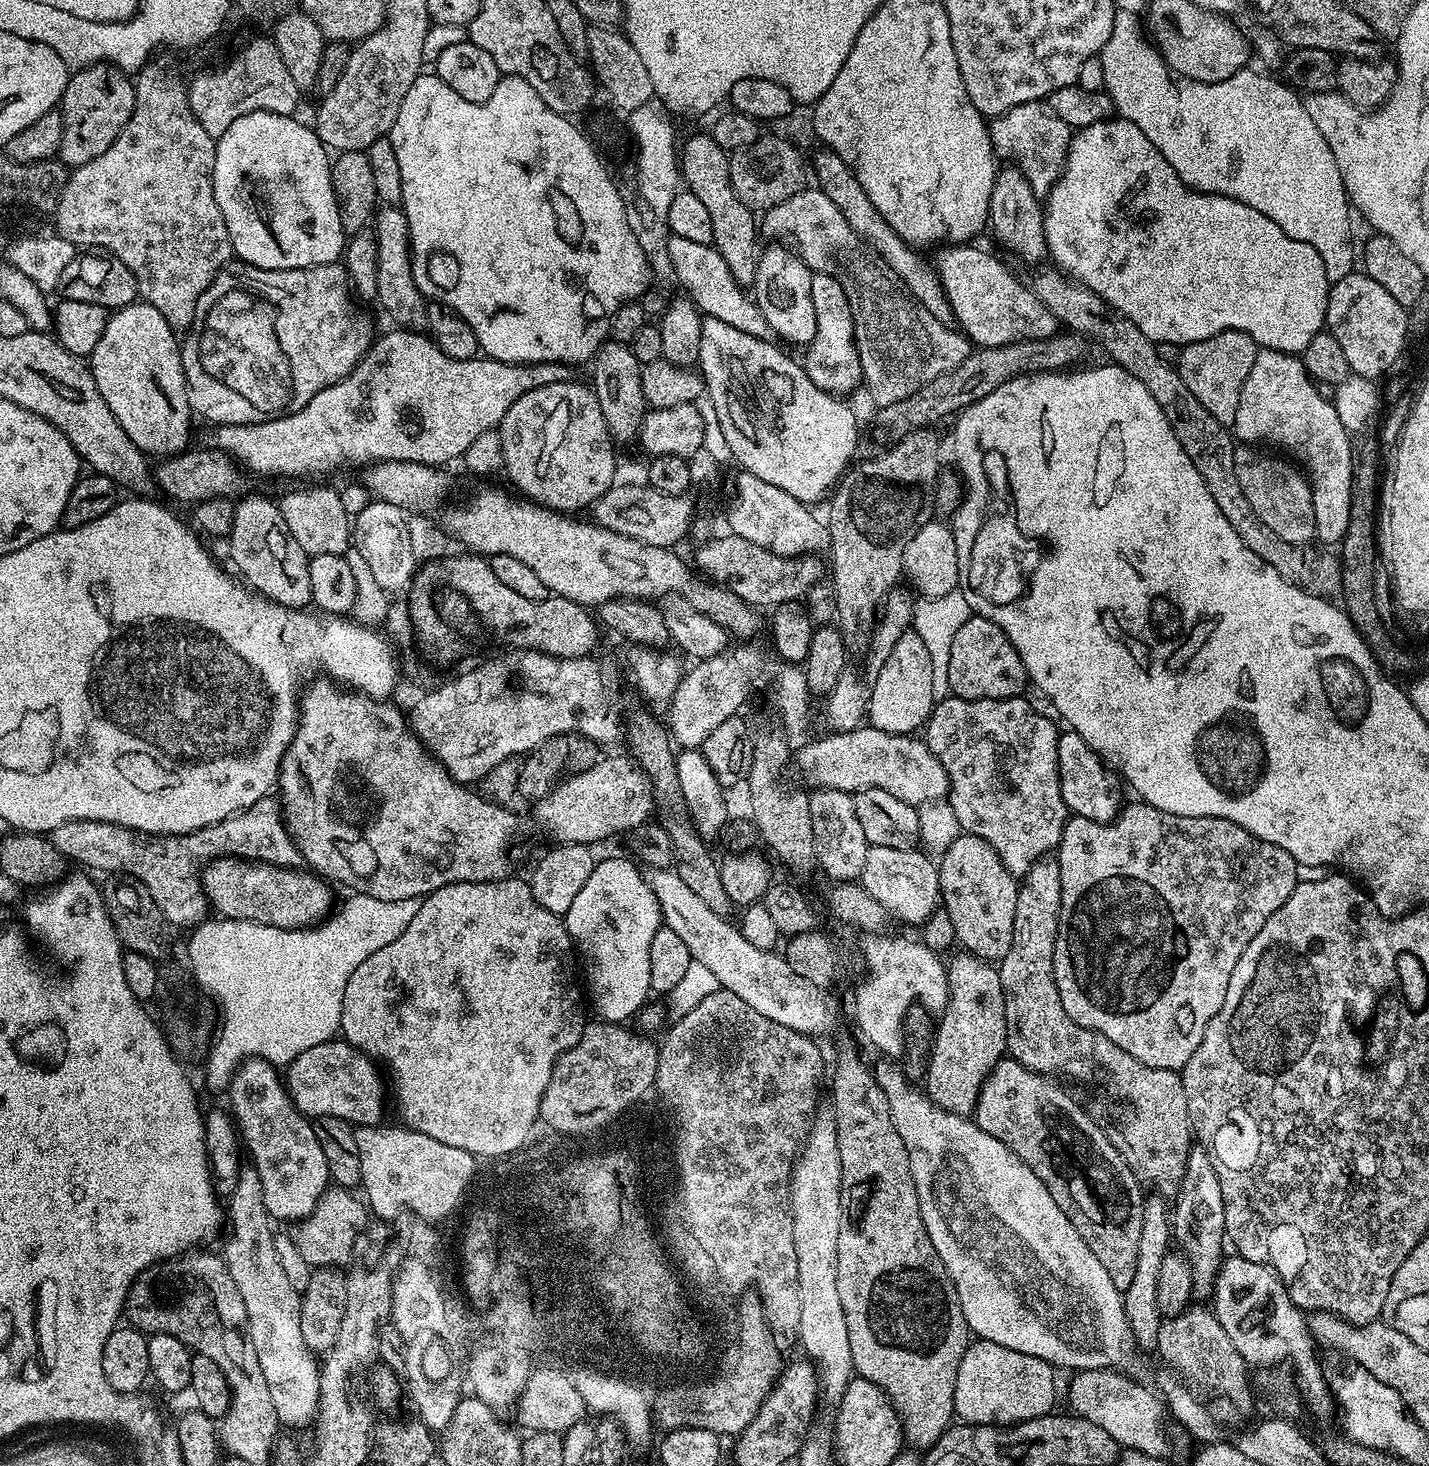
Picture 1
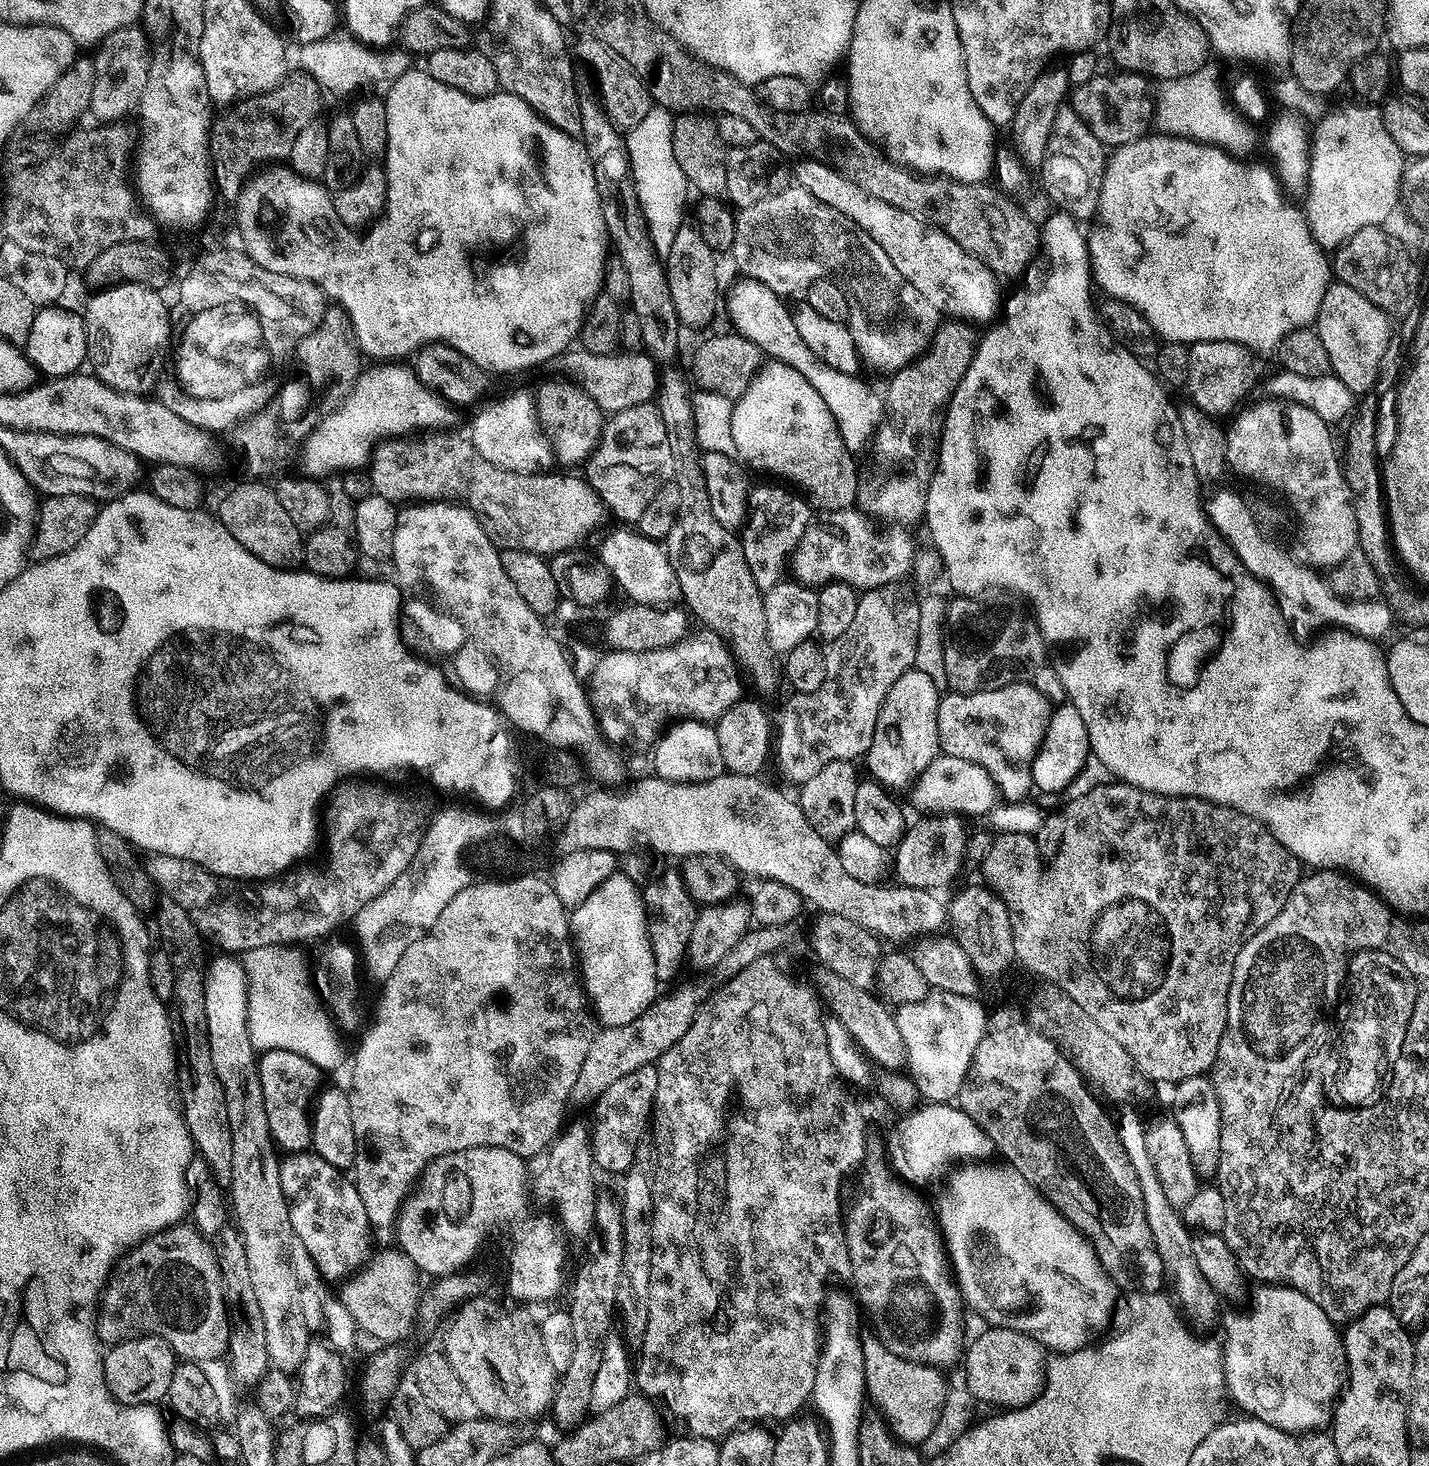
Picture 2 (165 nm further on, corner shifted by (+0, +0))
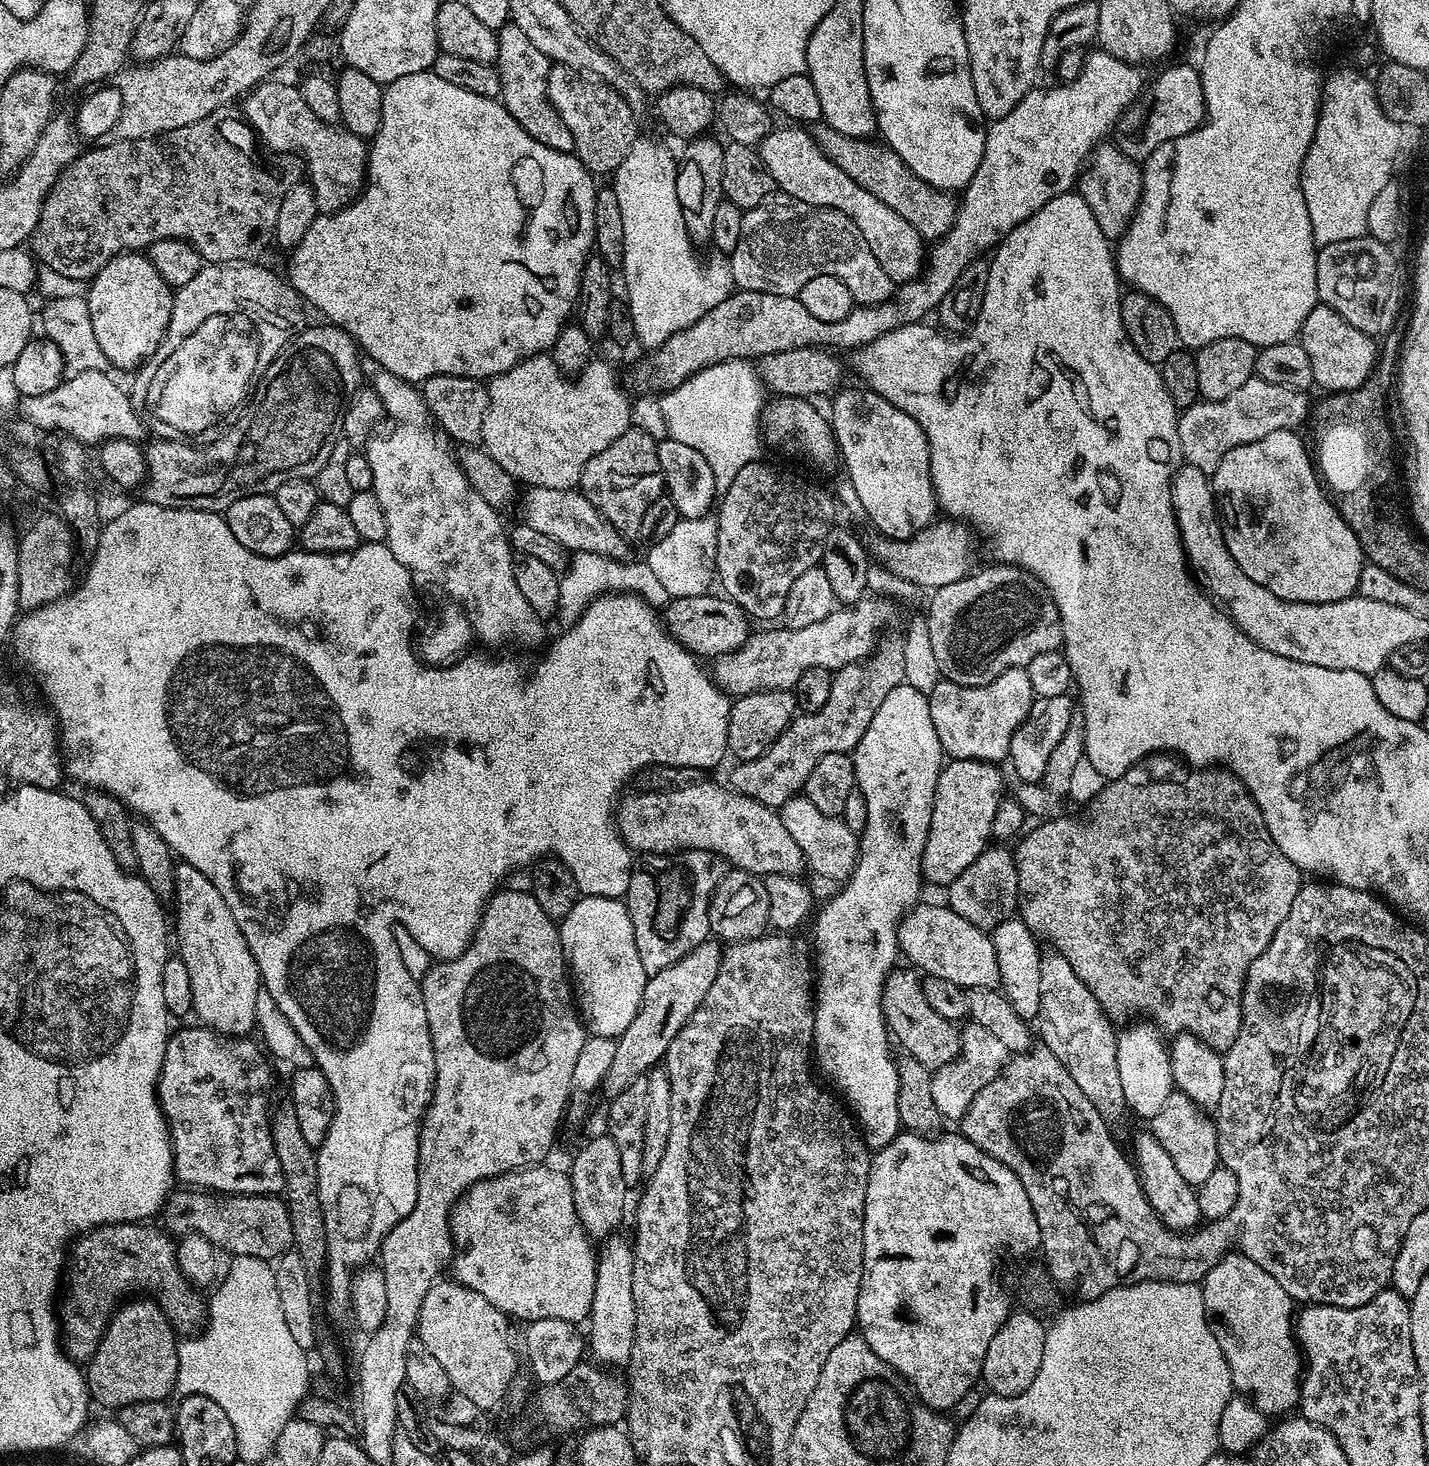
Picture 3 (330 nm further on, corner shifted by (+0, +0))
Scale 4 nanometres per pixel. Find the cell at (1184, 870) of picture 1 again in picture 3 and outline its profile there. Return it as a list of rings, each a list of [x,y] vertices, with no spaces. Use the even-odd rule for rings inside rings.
[[[1213,766],[1203,770],[1192,770],[1189,773],[1189,776],[1185,780],[1164,780],[1161,784],[1136,785],[1131,784],[1131,779],[1128,778],[1107,781],[1098,795],[1086,804],[1088,821],[1085,824],[1079,824],[1076,820],[1053,818],[1037,823],[1036,825],[1038,826],[1033,832],[1030,832],[1030,830],[1025,831],[1022,836],[1024,841],[1017,848],[1014,848],[1016,869],[1018,870],[1018,890],[1020,891],[1018,916],[1019,919],[1024,921],[1025,926],[1029,928],[1035,937],[1041,941],[1049,940],[1052,943],[1051,947],[1059,952],[1061,956],[1067,958],[1074,970],[1074,974],[1078,974],[1078,978],[1082,978],[1082,982],[1086,982],[1086,986],[1092,991],[1094,998],[1098,998],[1098,1002],[1104,1008],[1105,1014],[1113,1021],[1119,1022],[1119,1020],[1124,1019],[1124,1021],[1127,1021],[1129,1018],[1139,1017],[1136,1015],[1141,1012],[1144,1015],[1141,1017],[1147,1018],[1151,1023],[1155,1024],[1161,1033],[1175,1034],[1178,1032],[1189,1032],[1190,1034],[1194,1034],[1202,1042],[1206,1042],[1206,1046],[1210,1046],[1215,1052],[1223,1054],[1228,1051],[1230,1046],[1234,1046],[1234,1038],[1238,1038],[1238,1030],[1242,1026],[1242,994],[1244,993],[1244,980],[1248,977],[1250,966],[1254,962],[1254,958],[1258,958],[1258,954],[1262,954],[1262,950],[1266,950],[1266,946],[1270,946],[1270,942],[1274,938],[1278,926],[1282,922],[1286,922],[1286,914],[1290,914],[1290,906],[1294,906],[1294,898],[1298,898],[1302,887],[1302,873],[1299,868],[1294,866],[1294,862],[1290,862],[1290,858],[1286,858],[1286,854],[1282,854],[1282,850],[1278,850],[1278,846],[1274,842],[1274,838],[1270,838],[1270,830],[1262,818],[1262,810],[1258,810],[1254,798],[1235,774],[1219,766]]]

